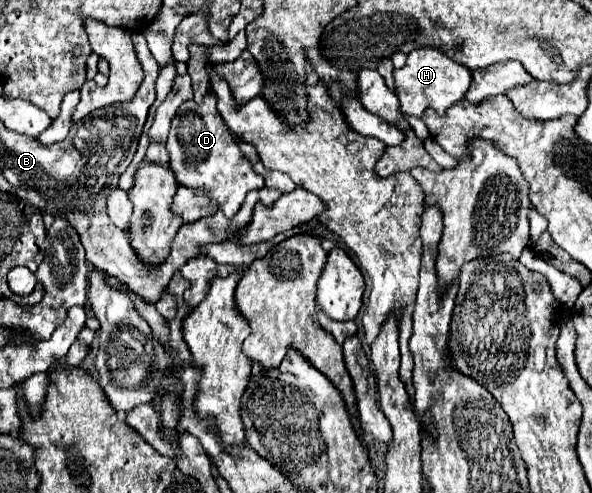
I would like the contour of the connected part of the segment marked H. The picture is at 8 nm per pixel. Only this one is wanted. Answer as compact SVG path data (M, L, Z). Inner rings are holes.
M432 47L416 49L408 55L406 67L394 69L394 87L400 99L400 113L422 117L426 109L434 109L436 113L444 113L448 107L464 99L468 87L472 83L472 75L468 67L456 63L446 53L436 51Z

